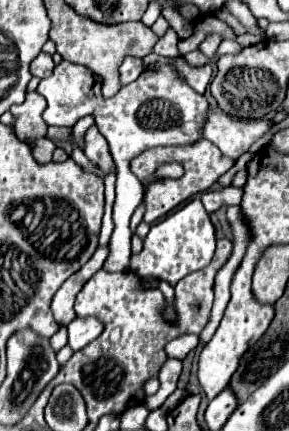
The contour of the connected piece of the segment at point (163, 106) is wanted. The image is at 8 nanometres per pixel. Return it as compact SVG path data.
M63 60L55 66L49 78L41 80L37 92L47 100L43 118L49 126L75 126L77 120L89 114L93 116L99 134L109 144L111 156L117 164L117 198L113 206L115 230L109 244L111 252L103 268L109 272L124 272L129 269L132 255L129 218L144 196L141 182L129 168L131 160L147 148L177 146L199 140L209 104L205 96L197 94L169 64L155 70L143 70L143 74L135 82L123 86L113 98L105 100L101 96L101 78L97 74L93 74L87 66Z

